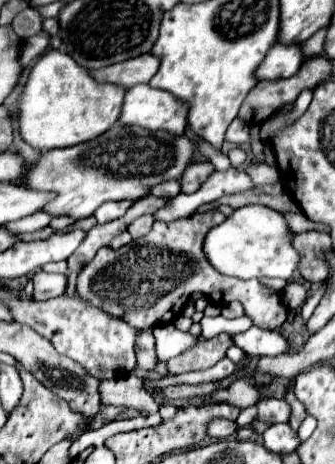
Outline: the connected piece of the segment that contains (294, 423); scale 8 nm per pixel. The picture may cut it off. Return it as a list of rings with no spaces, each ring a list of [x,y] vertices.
[[[293,383],[287,387],[285,399],[287,399],[289,407],[291,407],[291,419],[289,419],[289,425],[291,425],[291,429],[295,429],[295,431],[297,431],[297,429],[299,429],[299,425],[301,425],[301,421],[307,417],[307,411],[305,411],[303,403],[299,403],[299,399],[295,399],[295,393],[293,393]]]

